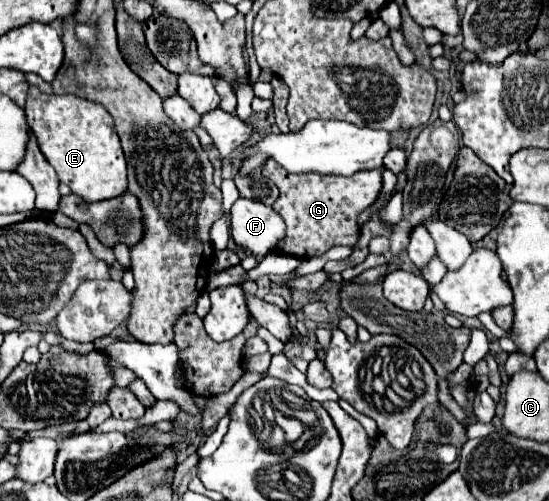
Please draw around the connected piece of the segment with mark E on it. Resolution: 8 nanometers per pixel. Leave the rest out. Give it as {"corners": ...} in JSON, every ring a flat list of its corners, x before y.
{"corners":[[37,87,27,93,25,115,29,127,37,135,39,149,57,171,61,183,87,203,113,199,125,193,127,163,113,125,113,117,99,103,77,95,45,95]]}

